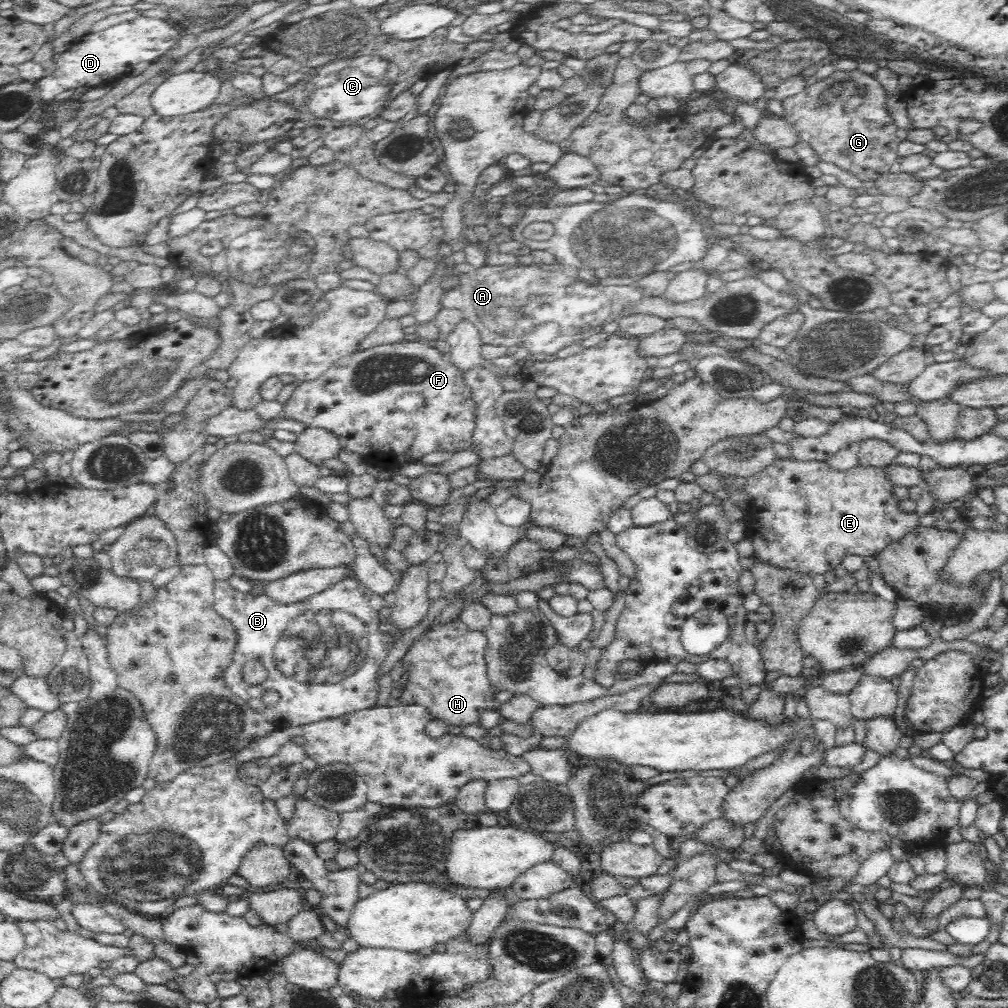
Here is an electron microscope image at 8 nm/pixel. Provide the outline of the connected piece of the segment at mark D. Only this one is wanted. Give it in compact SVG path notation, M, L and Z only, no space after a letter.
M139 16L132 22L122 21L105 30L86 34L72 42L69 48L55 59L56 69L46 77L37 80L39 99L43 106L52 104L54 98L64 90L74 90L80 86L108 85L129 75L140 62L154 63L167 53L178 41L181 31L175 25L162 19Z

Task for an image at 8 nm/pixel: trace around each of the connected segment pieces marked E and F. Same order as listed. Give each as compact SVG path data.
M788 456L782 459L777 458L764 469L764 471L758 472L742 481L744 490L748 493L748 496L752 497L751 500L754 503L754 508L756 508L756 524L752 526L750 539L754 549L753 558L761 563L768 563L769 565L782 569L797 570L808 576L812 576L812 574L823 575L826 574L826 572L832 572L837 566L840 566L846 555L860 555L861 557L875 556L919 525L919 517L915 512L904 512L899 508L899 499L892 494L892 488L895 484L892 484L891 480L889 480L889 468L886 467L886 465L862 466L859 464L858 466L852 467L851 470L844 472L835 470L835 468L832 468L827 462L804 462Z
M401 341L394 344L381 344L361 351L356 351L344 358L336 361L332 368L325 370L318 378L303 382L295 388L291 397L283 406L281 412L284 419L299 420L306 427L316 427L317 429L326 429L333 432L340 441L341 449L356 452L364 456L364 462L388 462L388 466L402 466L410 461L418 461L425 454L436 451L447 451L456 453L464 448L469 448L472 442L472 433L475 427L475 402L471 399L469 388L465 385L464 373L460 372L449 360L448 355L440 353L438 349L430 347L425 342L406 342Z

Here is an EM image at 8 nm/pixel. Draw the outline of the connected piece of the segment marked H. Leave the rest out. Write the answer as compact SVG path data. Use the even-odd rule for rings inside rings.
M454 619L445 624L432 625L424 631L420 638L403 657L403 664L410 673L406 687L403 689L399 702L402 704L420 704L426 707L432 719L444 721L447 725L466 727L473 723L479 724L480 714L491 710L500 713L501 703L496 701L495 689L491 688L487 676L485 651L488 639L483 631L471 631L462 621Z

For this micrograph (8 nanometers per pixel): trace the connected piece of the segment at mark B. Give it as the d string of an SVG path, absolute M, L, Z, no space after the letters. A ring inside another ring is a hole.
M346 575L345 578L330 583L318 594L292 604L280 604L266 593L241 593L236 591L228 580L215 580L213 595L215 611L230 622L233 632L236 632L237 646L234 648L233 662L224 674L226 685L235 696L242 698L251 710L272 722L275 730L330 721L332 718L340 718L368 707L377 707L378 674L393 644L390 643L390 633L382 633L378 629L383 620L370 606L373 592L357 577ZM250 660L260 661L268 673L268 678L257 686L244 682L241 674L242 668ZM270 689L280 694L280 702L275 707L265 707L261 700L262 694Z

